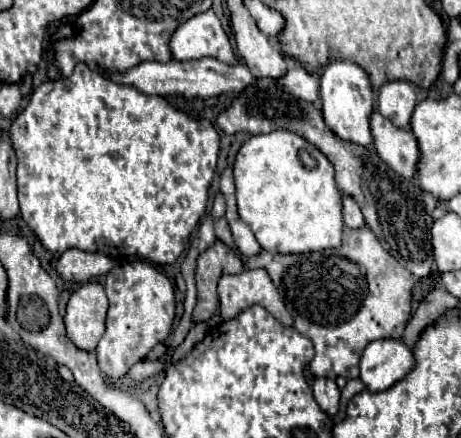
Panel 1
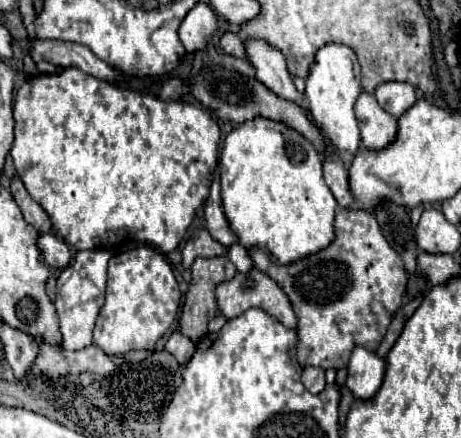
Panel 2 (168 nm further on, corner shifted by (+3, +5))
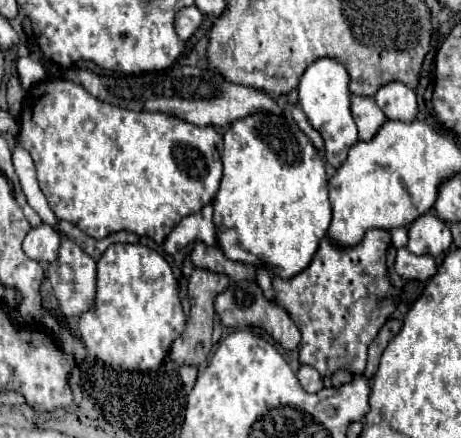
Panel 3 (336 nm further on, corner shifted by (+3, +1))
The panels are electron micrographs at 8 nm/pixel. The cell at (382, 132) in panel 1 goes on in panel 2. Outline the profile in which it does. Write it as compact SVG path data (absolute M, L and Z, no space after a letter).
M362 92L354 106L360 132L362 132L362 144L368 150L384 150L396 140L398 134L398 120L392 118L388 112L384 112L378 104L374 94Z

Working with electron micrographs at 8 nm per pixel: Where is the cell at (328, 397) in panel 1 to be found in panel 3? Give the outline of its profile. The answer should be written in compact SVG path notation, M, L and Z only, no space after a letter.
M302 366L298 370L298 380L300 380L302 388L308 392L320 392L322 390L322 376L316 370L312 370L312 366Z

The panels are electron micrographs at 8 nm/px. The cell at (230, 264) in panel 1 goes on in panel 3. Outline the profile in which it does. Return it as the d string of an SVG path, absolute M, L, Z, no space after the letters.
M194 268L188 280L188 296L190 296L190 316L188 316L188 324L184 334L172 344L170 350L170 358L172 362L176 362L178 366L200 366L212 348L212 322L214 322L214 298L224 292L228 288L228 276L226 274L216 274L204 268Z

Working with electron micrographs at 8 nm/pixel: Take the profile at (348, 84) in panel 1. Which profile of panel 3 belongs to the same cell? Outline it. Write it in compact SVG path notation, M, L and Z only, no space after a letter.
M320 58L308 66L298 84L298 104L304 110L312 128L320 132L324 140L324 158L332 168L340 168L348 156L350 146L358 142L358 128L350 114L348 82L350 76L340 62L332 58Z

